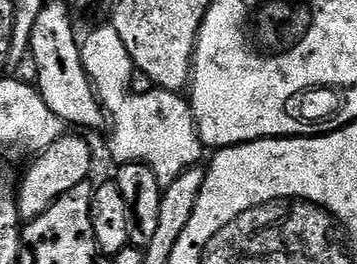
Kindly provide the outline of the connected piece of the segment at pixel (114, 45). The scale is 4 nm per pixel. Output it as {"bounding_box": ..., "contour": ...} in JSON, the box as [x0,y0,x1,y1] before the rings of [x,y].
{"bounding_box":[81,24,204,186],"contour":[[[106,24],[91,32],[81,43],[82,63],[90,85],[98,93],[102,109],[109,121],[114,122],[114,135],[110,138],[110,154],[115,163],[143,162],[152,172],[156,172],[159,184],[170,186],[174,178],[179,178],[186,170],[199,165],[203,160],[204,147],[190,103],[181,93],[172,90],[150,88],[147,94],[129,88],[129,78],[136,74],[136,67],[120,40],[120,32],[112,24]]]}

